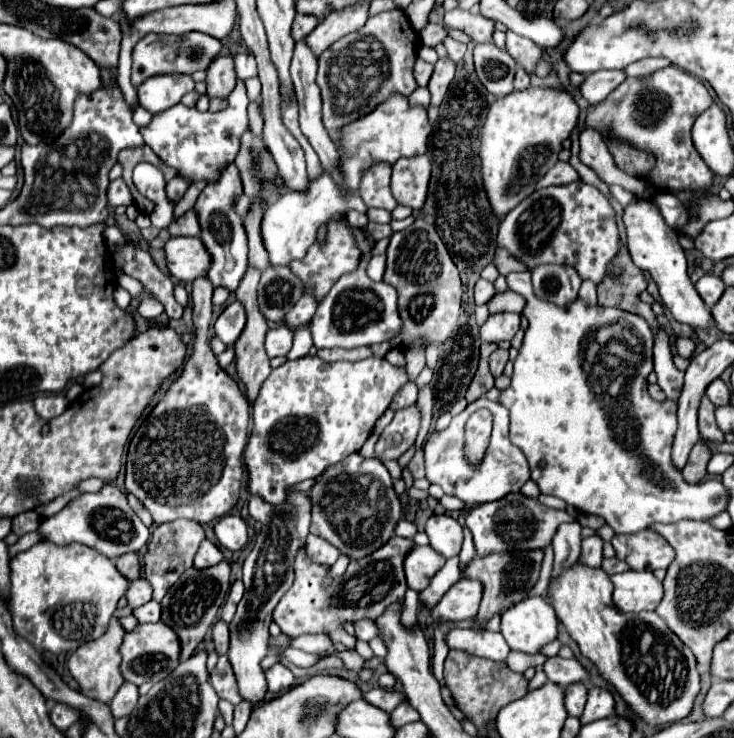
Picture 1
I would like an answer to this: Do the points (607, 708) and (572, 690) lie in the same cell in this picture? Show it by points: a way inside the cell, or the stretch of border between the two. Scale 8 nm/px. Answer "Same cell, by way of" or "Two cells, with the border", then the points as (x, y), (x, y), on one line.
Two cells, with the border (579, 722), (588, 699), (589, 685)

